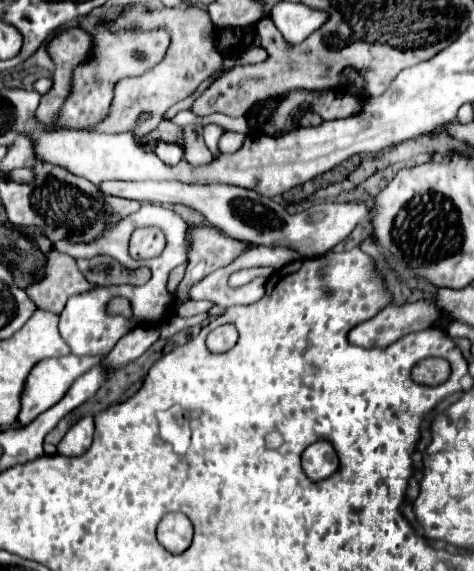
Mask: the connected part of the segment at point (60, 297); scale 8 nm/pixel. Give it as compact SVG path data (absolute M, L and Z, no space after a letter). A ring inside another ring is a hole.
M49 250L45 254L45 260L47 262L45 262L43 278L25 288L27 296L31 296L37 308L59 314L67 298L95 288L93 284L87 284L87 280L77 270L75 260L71 256L57 250Z

